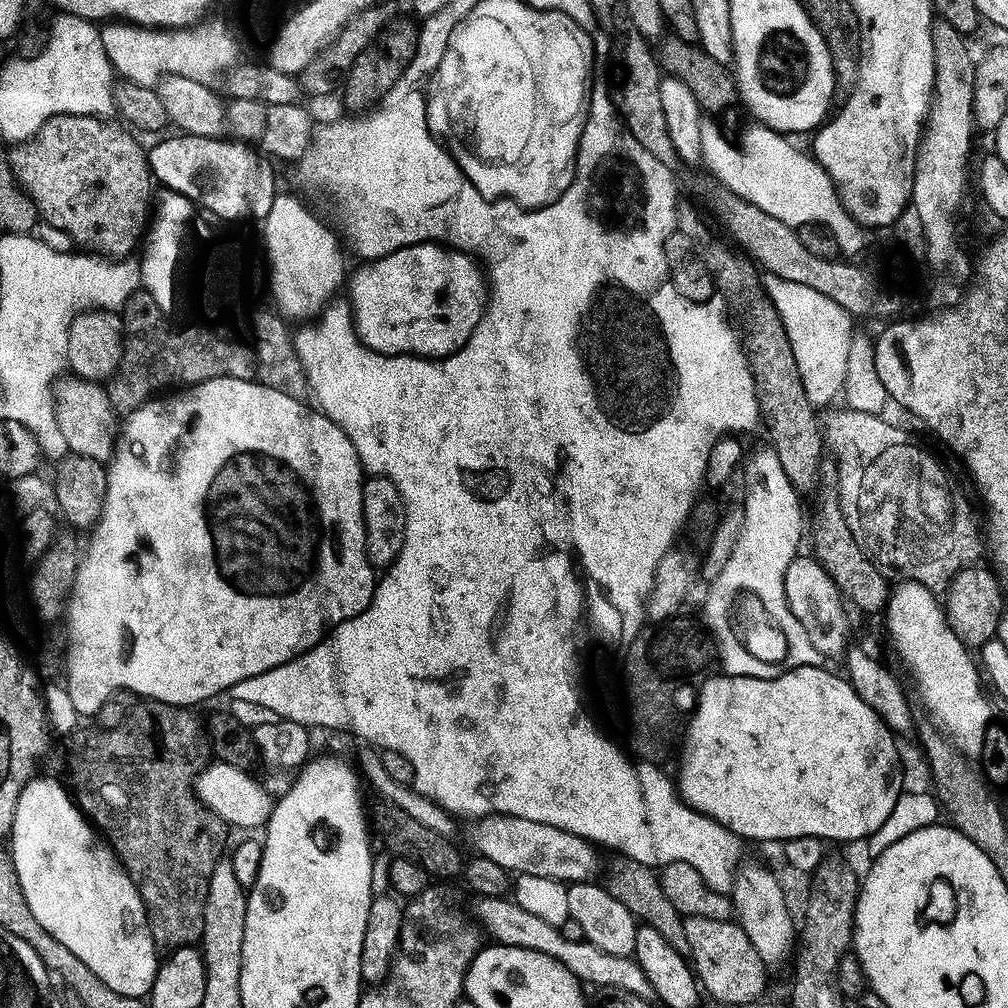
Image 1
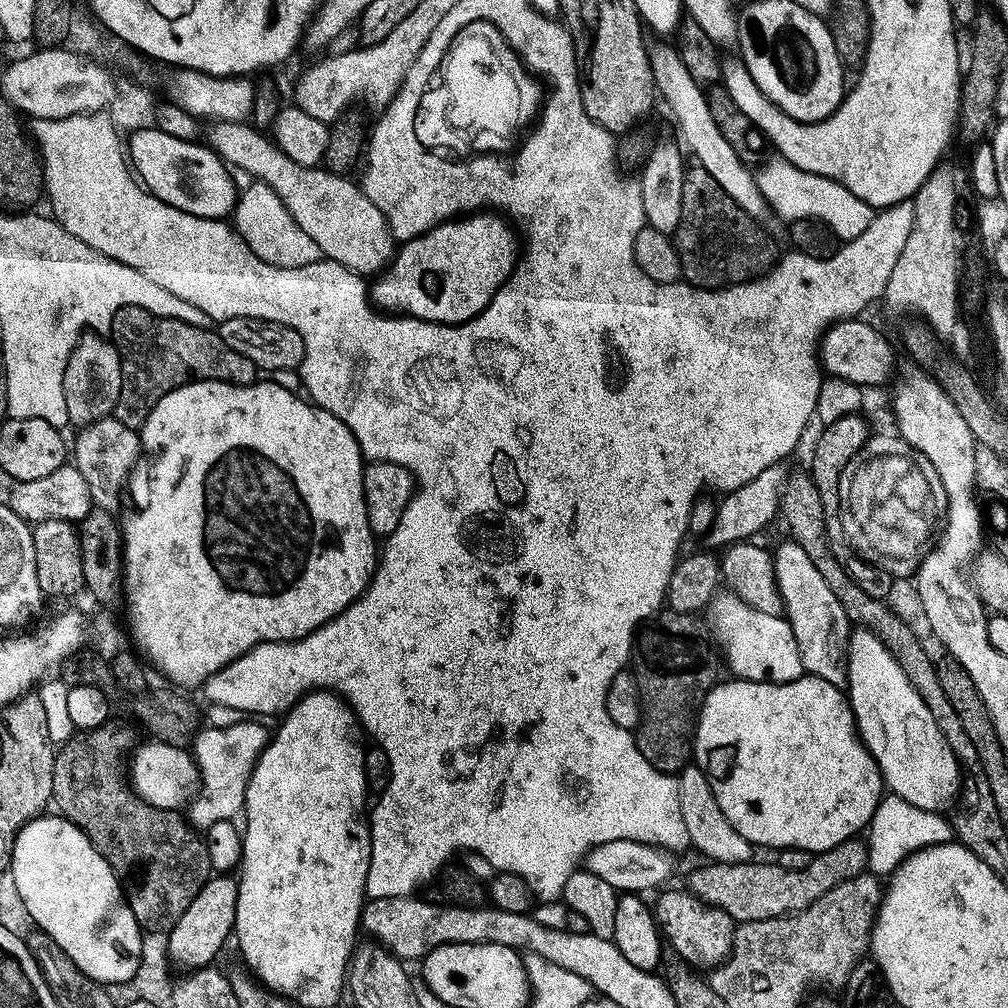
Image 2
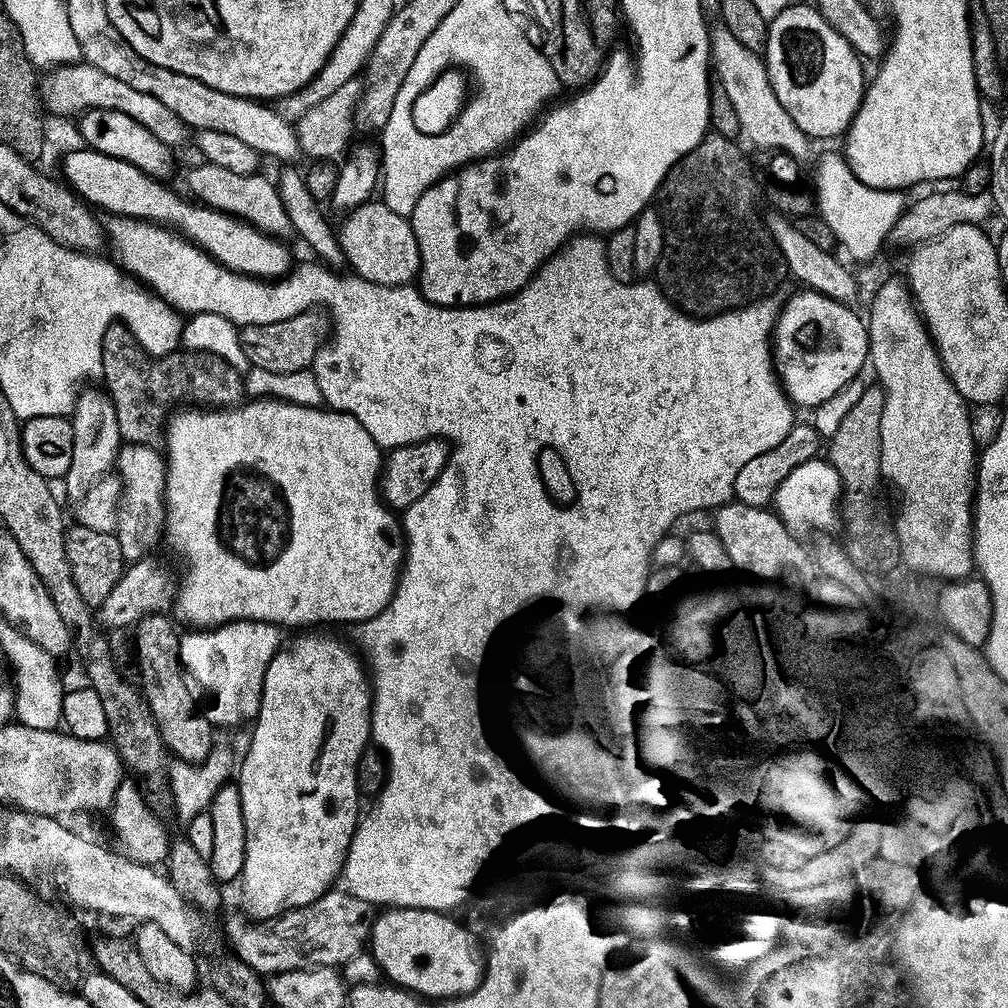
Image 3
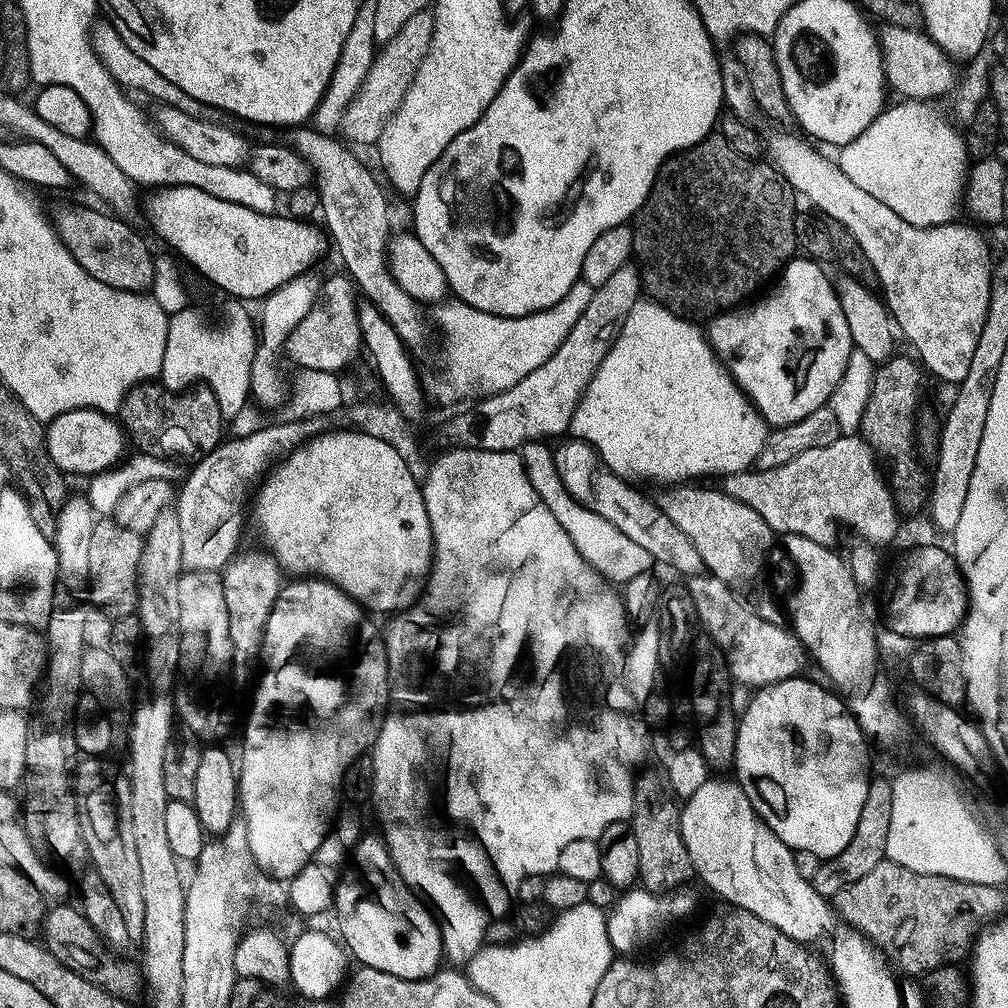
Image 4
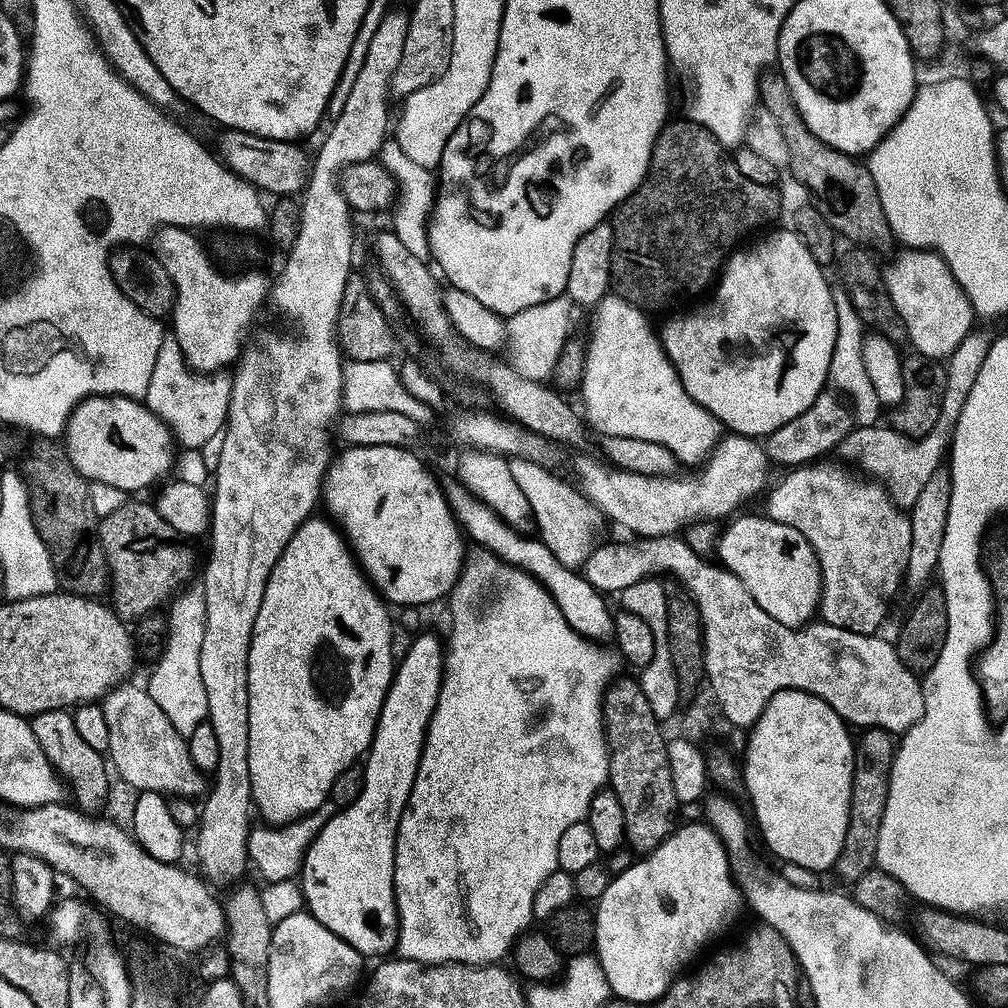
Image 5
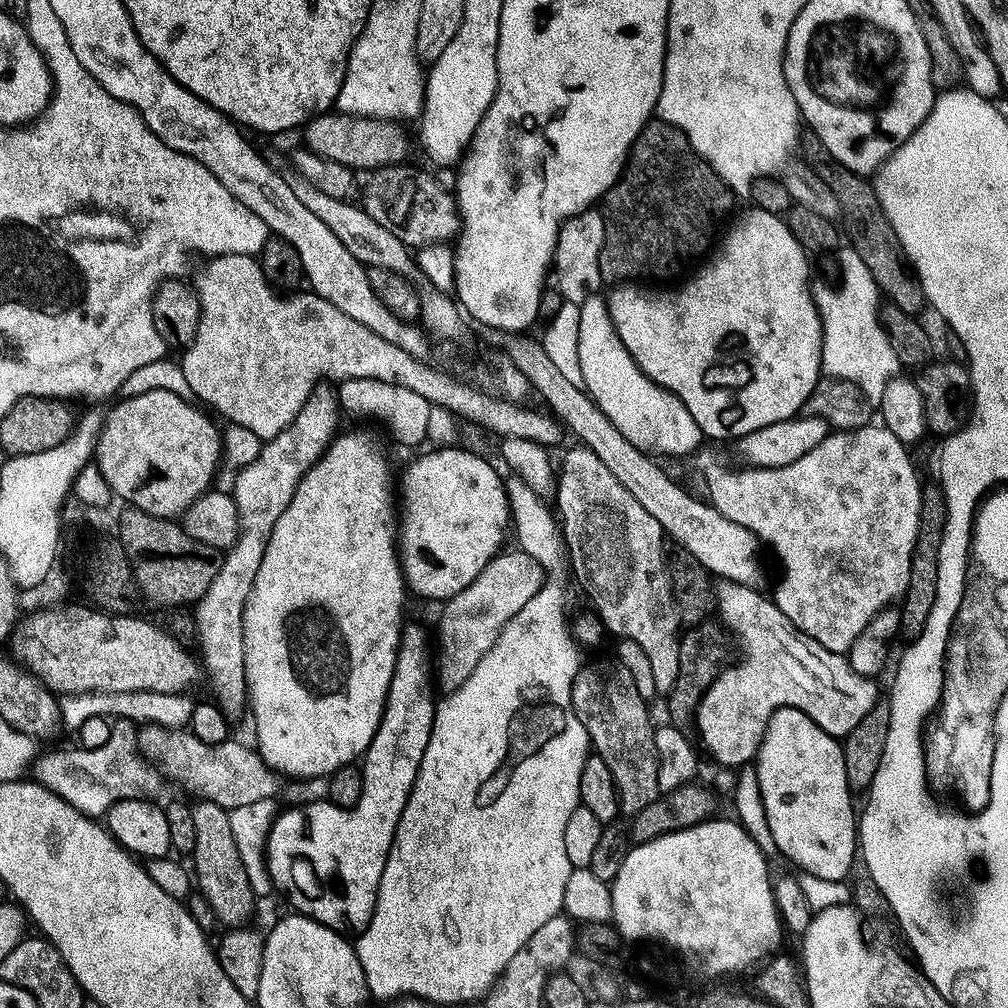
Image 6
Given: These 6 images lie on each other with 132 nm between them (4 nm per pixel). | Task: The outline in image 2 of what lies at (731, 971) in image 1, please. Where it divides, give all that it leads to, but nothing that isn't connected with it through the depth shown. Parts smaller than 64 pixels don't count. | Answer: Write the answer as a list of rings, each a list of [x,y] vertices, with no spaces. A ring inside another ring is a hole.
[[[687,890],[663,892],[659,893],[661,896],[657,898],[656,904],[654,900],[654,911],[656,913],[656,926],[660,929],[667,945],[669,942],[673,950],[685,960],[681,961],[693,969],[701,970],[700,968],[705,968],[705,970],[711,970],[720,967],[732,952],[732,939],[736,933],[737,921],[732,920],[730,914],[726,914],[726,910],[718,910],[714,906],[702,902]]]

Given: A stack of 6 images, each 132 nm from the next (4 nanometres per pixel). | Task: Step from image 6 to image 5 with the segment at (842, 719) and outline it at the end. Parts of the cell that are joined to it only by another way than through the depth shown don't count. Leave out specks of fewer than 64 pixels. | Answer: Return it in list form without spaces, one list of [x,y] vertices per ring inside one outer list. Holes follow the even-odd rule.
[[[673,534],[666,536],[645,536],[632,540],[626,541],[625,544],[608,544],[605,548],[601,548],[601,546],[594,547],[589,554],[589,558],[586,559],[582,565],[582,575],[592,583],[596,589],[607,590],[606,588],[616,588],[615,590],[622,590],[634,582],[651,577],[653,574],[660,574],[656,572],[669,572],[669,574],[672,575],[669,577],[671,577],[675,583],[681,585],[685,592],[690,593],[692,600],[698,606],[700,617],[704,623],[704,670],[706,673],[706,680],[707,683],[712,684],[714,690],[717,691],[717,702],[720,703],[723,719],[725,721],[728,719],[727,723],[729,725],[745,728],[747,730],[751,729],[757,718],[762,714],[766,702],[770,702],[770,698],[774,698],[774,694],[778,694],[787,688],[802,690],[803,692],[809,692],[818,698],[822,698],[844,719],[845,724],[849,726],[855,726],[855,724],[857,724],[857,729],[860,730],[866,728],[884,728],[893,734],[903,734],[907,732],[910,726],[914,726],[922,718],[922,714],[924,713],[924,690],[921,681],[918,679],[917,673],[911,672],[902,662],[902,658],[898,658],[895,643],[893,643],[891,639],[883,640],[883,635],[880,634],[873,634],[871,636],[858,634],[857,632],[851,632],[845,628],[839,628],[833,624],[825,624],[823,622],[812,622],[809,623],[807,627],[801,626],[799,628],[791,628],[782,622],[778,622],[774,618],[770,618],[770,614],[766,614],[766,610],[762,610],[762,606],[758,606],[758,602],[754,602],[754,598],[750,598],[746,586],[742,586],[742,582],[733,572],[729,572],[727,568],[721,566],[719,563],[713,562],[713,564],[711,564],[708,558],[700,555],[690,547],[687,539]]]

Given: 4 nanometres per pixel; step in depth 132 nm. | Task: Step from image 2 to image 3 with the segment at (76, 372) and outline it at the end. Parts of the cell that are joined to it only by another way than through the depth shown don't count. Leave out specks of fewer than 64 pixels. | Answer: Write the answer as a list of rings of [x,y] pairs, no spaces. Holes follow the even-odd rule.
[[[96,386],[85,387],[77,395],[76,407],[72,409],[70,417],[74,450],[70,458],[70,470],[62,478],[62,484],[72,502],[79,502],[87,494],[90,486],[94,486],[103,476],[113,471],[116,455],[122,446],[112,399],[108,397],[107,391],[92,387]]]

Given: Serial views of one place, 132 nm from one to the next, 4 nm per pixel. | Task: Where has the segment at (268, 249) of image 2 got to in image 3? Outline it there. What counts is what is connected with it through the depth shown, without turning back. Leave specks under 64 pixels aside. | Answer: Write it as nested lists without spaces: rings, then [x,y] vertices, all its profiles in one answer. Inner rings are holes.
[[[200,162],[197,168],[192,168],[188,172],[188,188],[196,195],[192,196],[200,204],[220,212],[227,212],[268,236],[284,238],[286,237],[284,235],[289,235],[293,231],[277,185],[271,179],[268,181],[264,174],[255,176],[233,174],[230,170],[222,170],[222,166]]]

